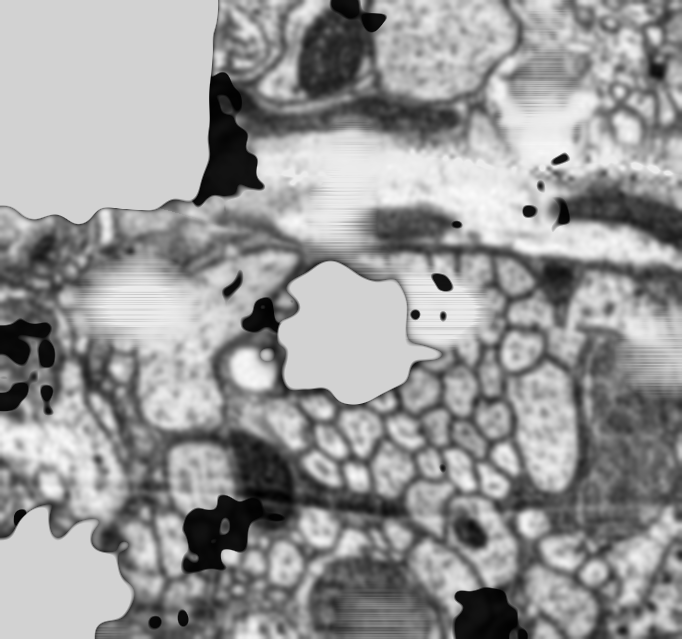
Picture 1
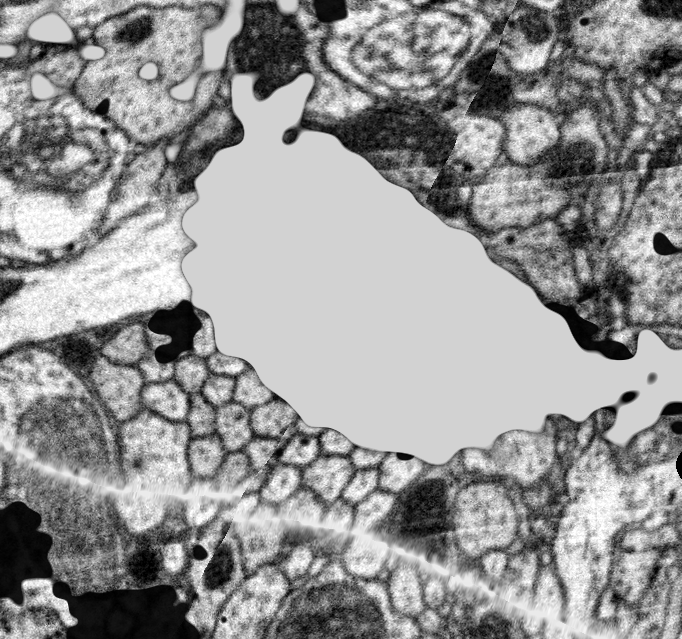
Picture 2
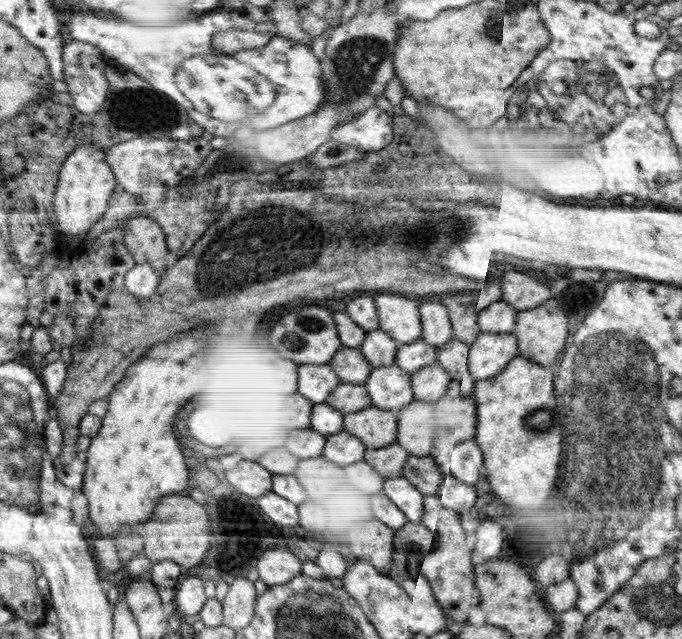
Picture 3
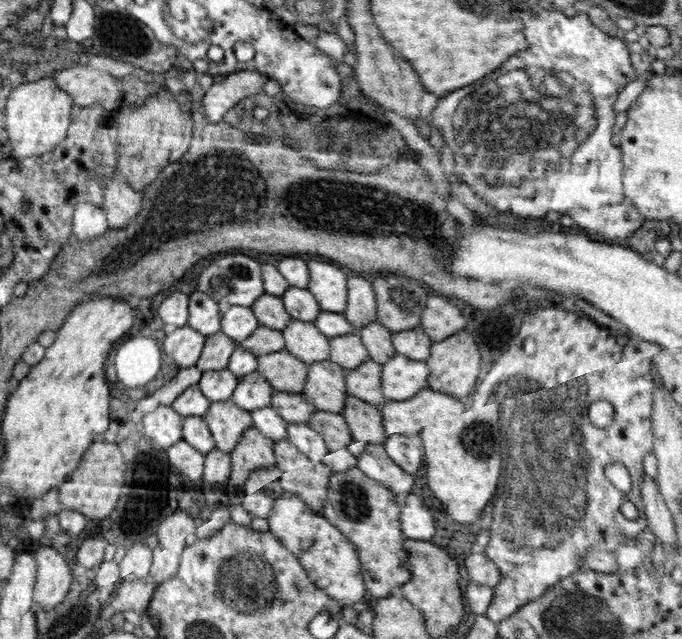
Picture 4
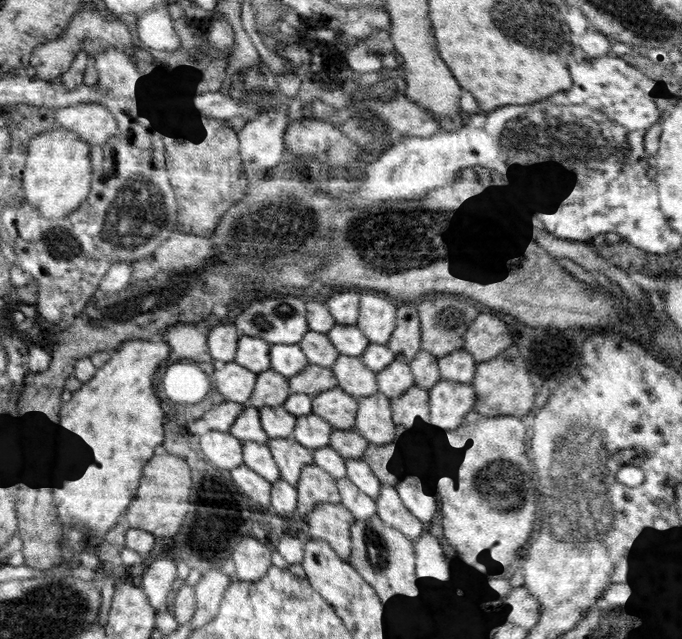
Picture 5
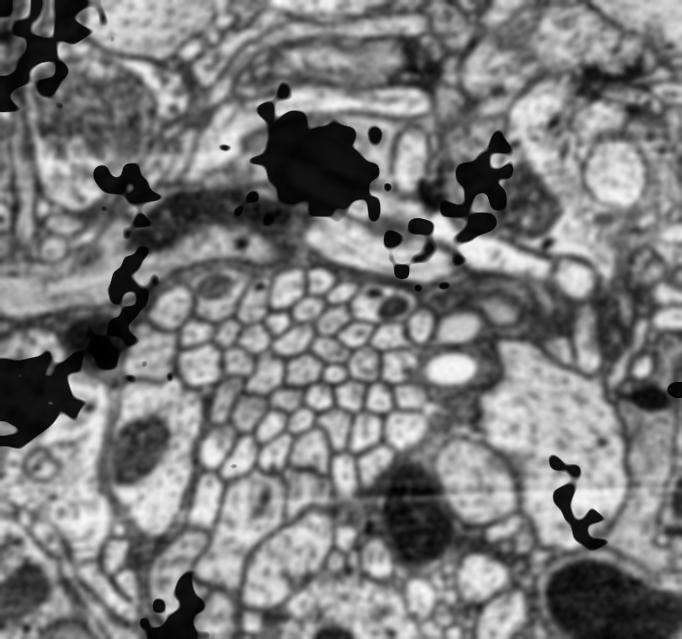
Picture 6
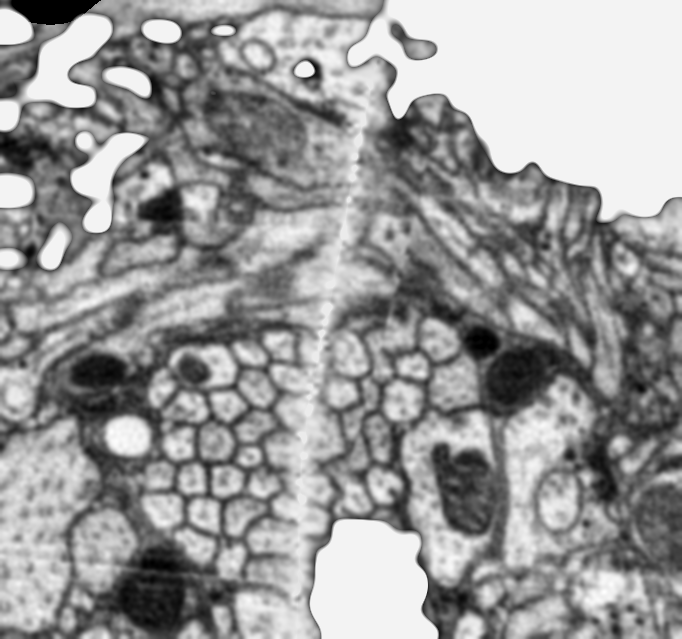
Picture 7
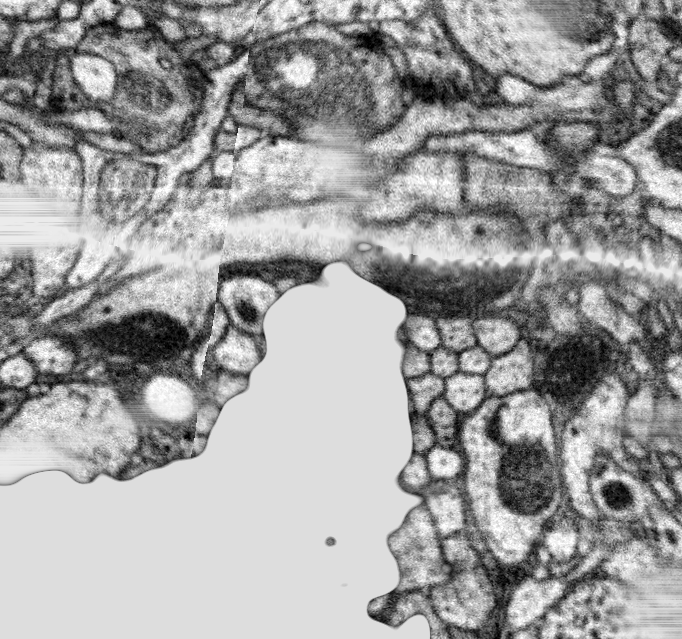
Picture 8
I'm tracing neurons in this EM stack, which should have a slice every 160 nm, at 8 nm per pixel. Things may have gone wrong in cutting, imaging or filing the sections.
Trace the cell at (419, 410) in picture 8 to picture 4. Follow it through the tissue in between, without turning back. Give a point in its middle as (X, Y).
(364, 385)

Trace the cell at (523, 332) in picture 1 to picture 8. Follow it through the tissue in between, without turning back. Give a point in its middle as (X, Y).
(466, 393)

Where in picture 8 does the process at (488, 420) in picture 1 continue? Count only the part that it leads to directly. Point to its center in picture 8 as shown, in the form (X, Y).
(443, 417)

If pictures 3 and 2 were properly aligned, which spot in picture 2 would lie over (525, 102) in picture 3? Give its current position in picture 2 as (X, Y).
(97, 147)

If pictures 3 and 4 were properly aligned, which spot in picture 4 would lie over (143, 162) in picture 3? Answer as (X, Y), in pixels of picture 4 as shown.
(110, 85)

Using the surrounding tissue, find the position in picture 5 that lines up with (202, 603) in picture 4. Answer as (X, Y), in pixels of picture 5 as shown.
(251, 635)

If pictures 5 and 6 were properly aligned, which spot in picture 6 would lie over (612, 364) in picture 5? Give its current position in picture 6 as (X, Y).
(40, 341)

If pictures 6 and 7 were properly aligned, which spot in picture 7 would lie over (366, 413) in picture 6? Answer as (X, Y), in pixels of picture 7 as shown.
(211, 496)

